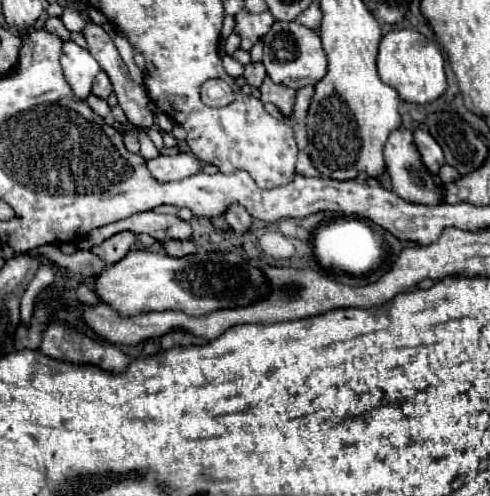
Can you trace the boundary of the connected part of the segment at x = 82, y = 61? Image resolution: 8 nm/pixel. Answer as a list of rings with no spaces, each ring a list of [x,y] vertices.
[[[67,41],[63,43],[61,67],[63,67],[65,81],[69,83],[75,97],[87,99],[91,93],[91,83],[95,75],[101,71],[99,63],[91,57],[91,53],[87,49],[81,49],[73,41]]]

